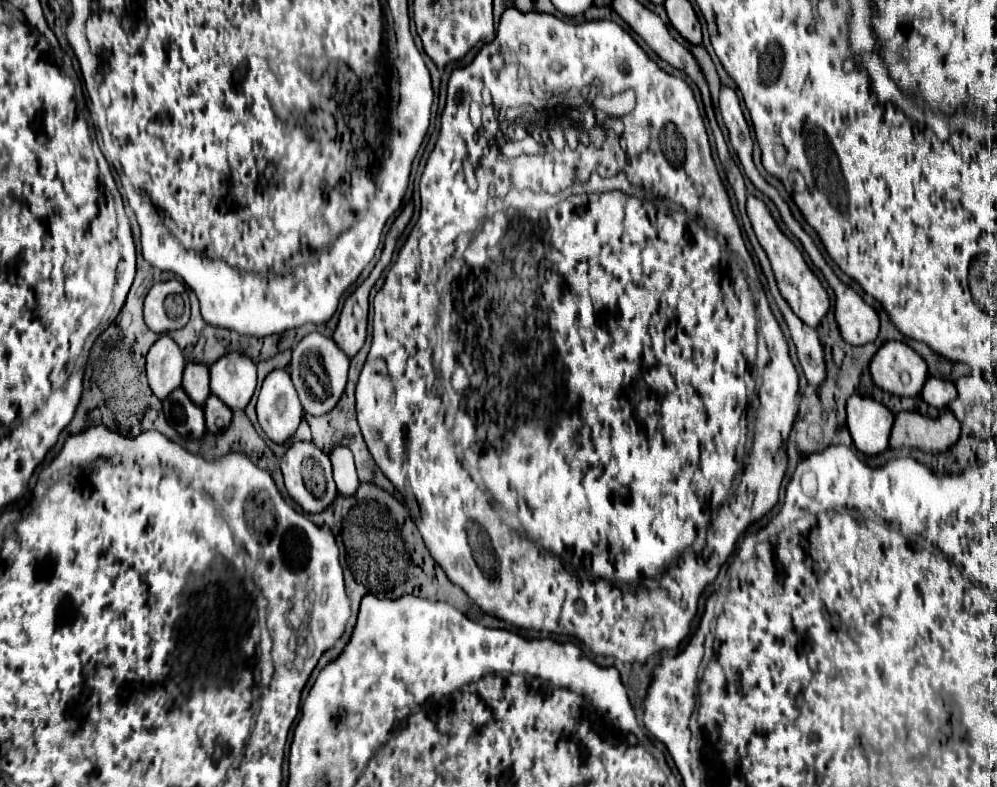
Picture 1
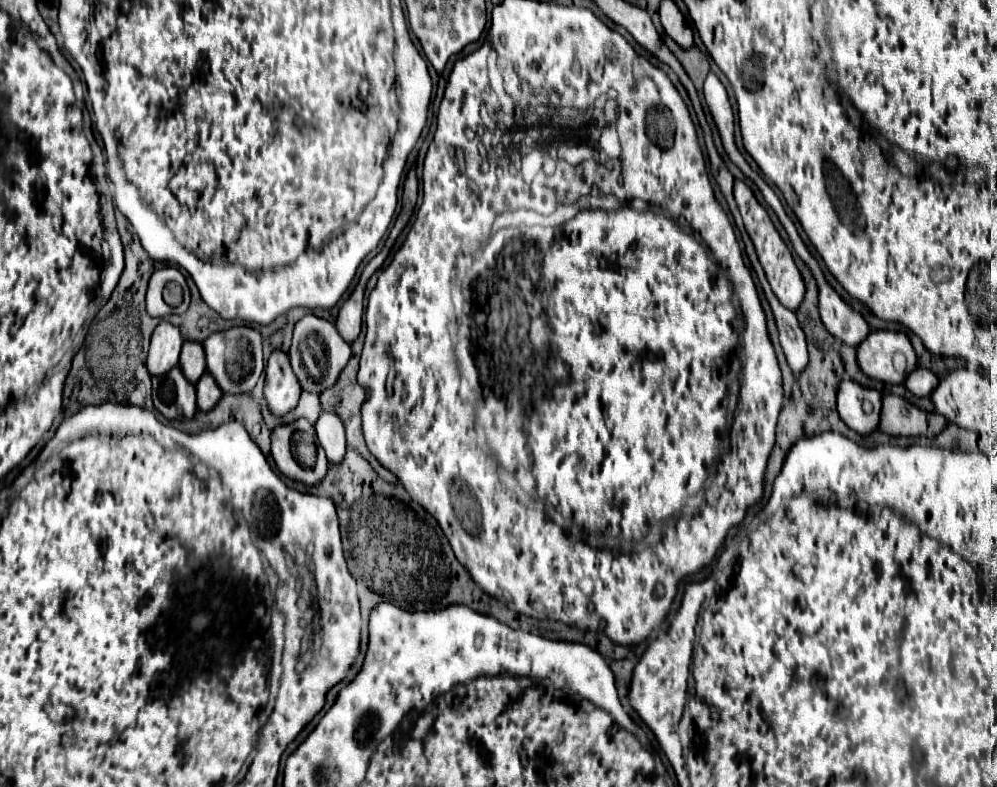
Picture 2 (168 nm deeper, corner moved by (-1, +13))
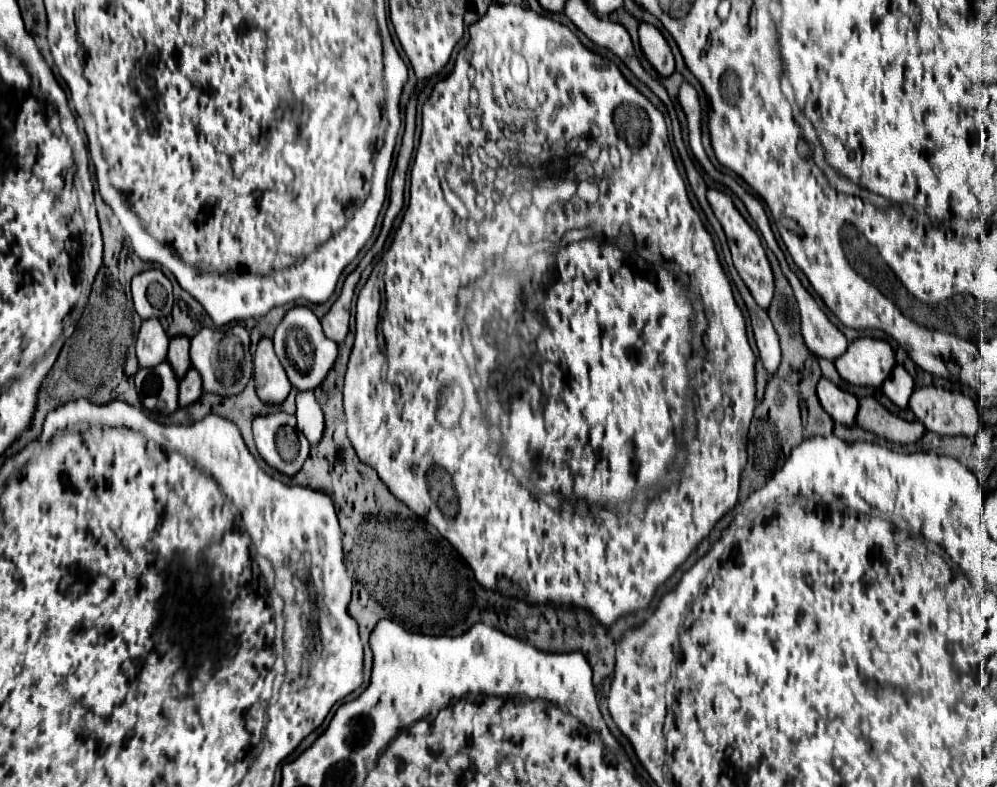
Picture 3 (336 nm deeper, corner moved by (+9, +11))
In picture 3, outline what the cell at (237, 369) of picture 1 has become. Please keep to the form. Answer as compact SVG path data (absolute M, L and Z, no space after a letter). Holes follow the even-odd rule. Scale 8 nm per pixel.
M241 325L227 329L203 327L191 339L191 363L203 379L203 389L223 397L239 395L253 377L253 357L249 353L249 333Z

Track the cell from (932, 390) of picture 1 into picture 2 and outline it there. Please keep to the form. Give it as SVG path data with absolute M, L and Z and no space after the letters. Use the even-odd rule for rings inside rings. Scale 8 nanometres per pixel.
M917 367L915 371L911 371L905 379L905 387L915 395L915 397L927 397L933 387L939 383L939 379L925 367Z

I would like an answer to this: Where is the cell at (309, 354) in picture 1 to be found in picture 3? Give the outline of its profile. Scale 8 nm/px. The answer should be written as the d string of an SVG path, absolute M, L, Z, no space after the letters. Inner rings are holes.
M293 307L287 311L273 335L273 343L291 385L299 391L313 391L315 387L319 387L337 359L337 343L325 337L321 321L307 307Z

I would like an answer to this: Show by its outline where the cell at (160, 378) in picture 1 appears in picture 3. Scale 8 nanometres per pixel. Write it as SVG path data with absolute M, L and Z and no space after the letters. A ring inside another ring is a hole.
M159 319L143 321L141 331L137 335L139 367L153 369L155 365L163 363L167 359L167 347L169 347L169 335L161 327Z

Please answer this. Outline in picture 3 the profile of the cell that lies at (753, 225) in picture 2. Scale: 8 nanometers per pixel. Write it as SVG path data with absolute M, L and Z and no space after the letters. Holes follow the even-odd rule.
M709 189L707 191L707 199L709 199L709 203L711 203L711 207L713 207L715 215L717 215L717 219L721 221L721 225L725 229L727 243L729 243L729 249L731 249L731 255L733 255L733 263L735 263L741 279L747 283L747 287L749 287L751 295L755 297L755 301L759 303L759 307L767 309L767 305L771 305L773 295L775 295L775 281L773 281L773 269L769 265L765 249L761 245L759 233L743 219L743 215L733 205L733 199L725 191Z

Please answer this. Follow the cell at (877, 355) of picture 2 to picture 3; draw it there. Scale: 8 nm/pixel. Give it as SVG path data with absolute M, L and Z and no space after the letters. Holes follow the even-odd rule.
M861 337L849 343L847 351L835 361L835 367L851 385L881 387L895 367L893 347L883 339Z

